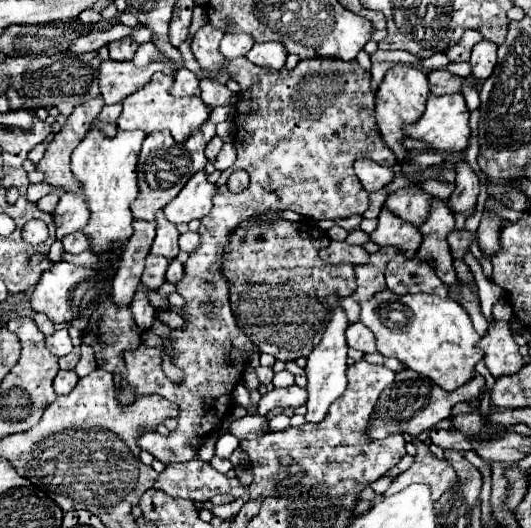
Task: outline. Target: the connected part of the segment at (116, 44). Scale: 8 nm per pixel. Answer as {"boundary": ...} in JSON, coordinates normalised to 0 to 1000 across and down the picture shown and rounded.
{"boundary":[[[232,70],[224,78],[213,78],[205,81],[205,108],[213,116],[243,116],[250,104],[254,104],[254,93],[262,85],[254,81],[250,70]]]}

